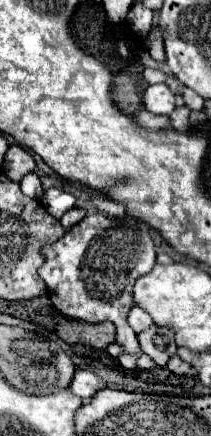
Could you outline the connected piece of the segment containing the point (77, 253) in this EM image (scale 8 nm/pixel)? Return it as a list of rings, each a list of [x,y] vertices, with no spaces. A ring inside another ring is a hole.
[[[100,212],[88,214],[60,240],[42,246],[42,256],[44,264],[38,268],[38,274],[46,282],[54,308],[74,320],[110,320],[116,326],[114,342],[120,344],[126,354],[138,354],[140,346],[126,318],[134,306],[132,288],[136,278],[146,274],[156,264],[156,246],[148,226],[134,218],[118,220]]]

